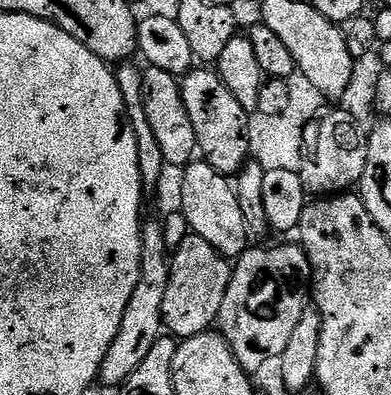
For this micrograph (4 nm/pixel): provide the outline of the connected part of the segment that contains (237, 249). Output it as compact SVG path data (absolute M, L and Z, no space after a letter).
M196 160L182 171L183 207L181 213L187 219L190 233L201 236L217 248L217 252L228 260L237 260L248 249L249 227L241 212L239 198L235 195L232 179L217 172L205 160Z

